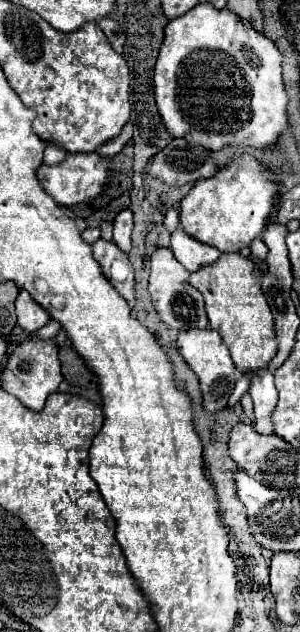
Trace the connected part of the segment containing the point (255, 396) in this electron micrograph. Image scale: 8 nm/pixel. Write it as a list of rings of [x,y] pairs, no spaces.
[[[256,369],[250,375],[250,387],[248,393],[254,401],[254,427],[260,433],[274,433],[272,423],[270,423],[270,413],[276,407],[276,387],[274,387],[274,375],[268,369]]]

